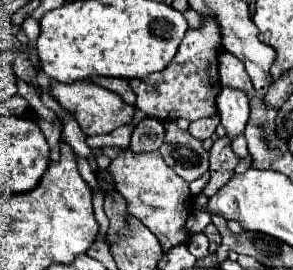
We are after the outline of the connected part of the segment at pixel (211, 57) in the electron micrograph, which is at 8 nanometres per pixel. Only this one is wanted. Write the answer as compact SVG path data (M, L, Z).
M204 18L202 20L204 26L198 30L188 30L174 60L170 62L170 68L166 68L166 72L158 72L154 76L150 76L150 80L130 80L130 86L136 92L136 108L140 108L142 112L156 116L160 120L178 120L178 118L188 118L188 120L198 120L198 118L206 118L206 116L214 116L216 114L216 94L222 90L220 80L218 80L218 46L220 46L220 38L218 38L218 26L214 24L214 20Z

